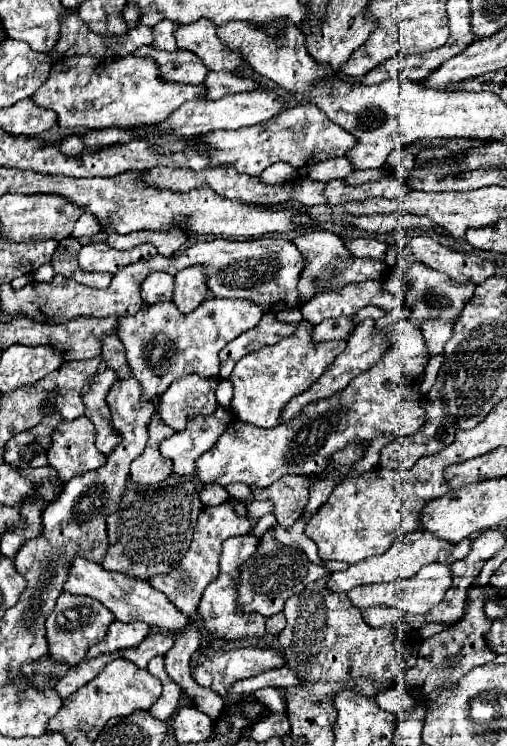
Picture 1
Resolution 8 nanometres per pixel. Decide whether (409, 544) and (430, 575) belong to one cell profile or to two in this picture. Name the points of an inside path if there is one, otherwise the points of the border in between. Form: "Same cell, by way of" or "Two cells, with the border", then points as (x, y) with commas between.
Two cells, with the border (347, 593), (353, 588), (367, 584), (387, 583), (396, 579), (412, 578), (417, 575), (421, 568), (435, 562), (450, 566)

